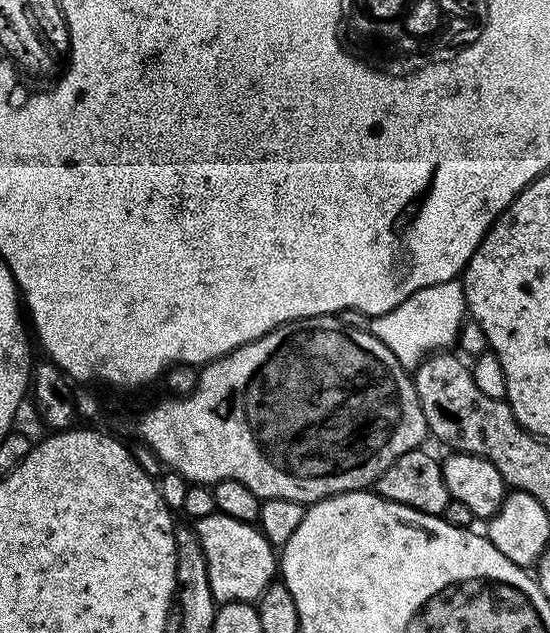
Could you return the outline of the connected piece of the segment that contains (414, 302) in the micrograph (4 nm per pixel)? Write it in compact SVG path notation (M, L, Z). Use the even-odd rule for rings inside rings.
M458 279L448 280L445 282L445 288L443 288L443 283L441 283L441 288L437 285L424 287L423 290L416 291L411 297L405 299L395 310L372 317L369 331L395 354L396 360L406 370L413 370L420 362L405 360L405 352L413 352L413 348L409 348L409 340L425 340L421 332L433 332L433 336L429 336L433 344L425 344L429 352L448 349L456 343L467 311L462 283ZM421 324L425 324L425 328L421 328Z

